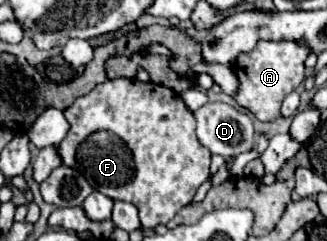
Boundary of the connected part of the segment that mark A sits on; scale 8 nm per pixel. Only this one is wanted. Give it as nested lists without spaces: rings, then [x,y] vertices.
[[[258,41],[258,45],[250,53],[238,55],[232,63],[232,69],[240,81],[236,101],[244,109],[256,115],[260,121],[274,121],[280,117],[280,105],[288,93],[292,93],[304,81],[304,59],[308,57],[308,49],[294,41]]]

